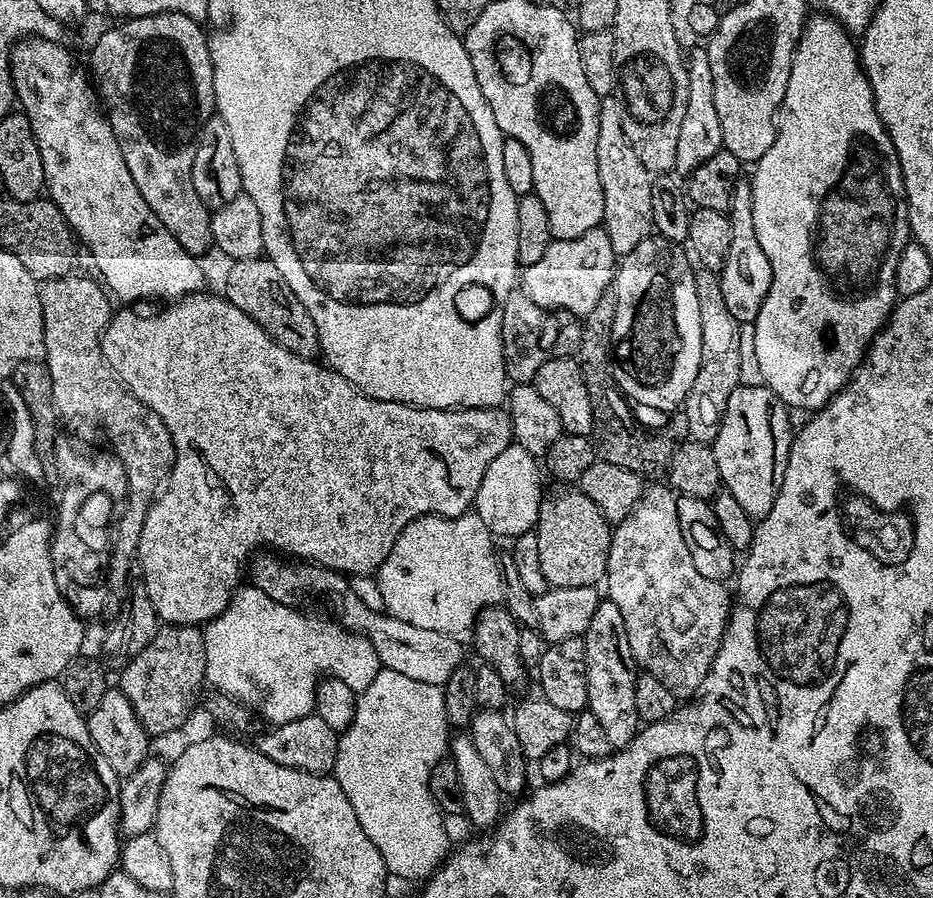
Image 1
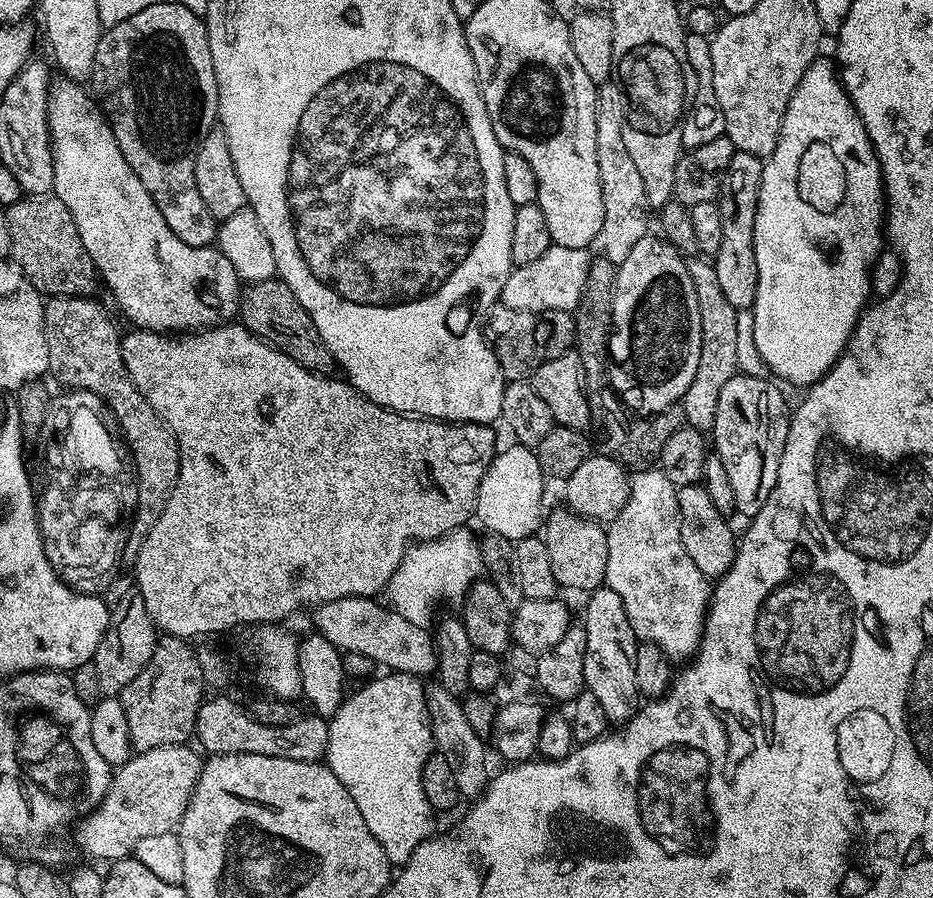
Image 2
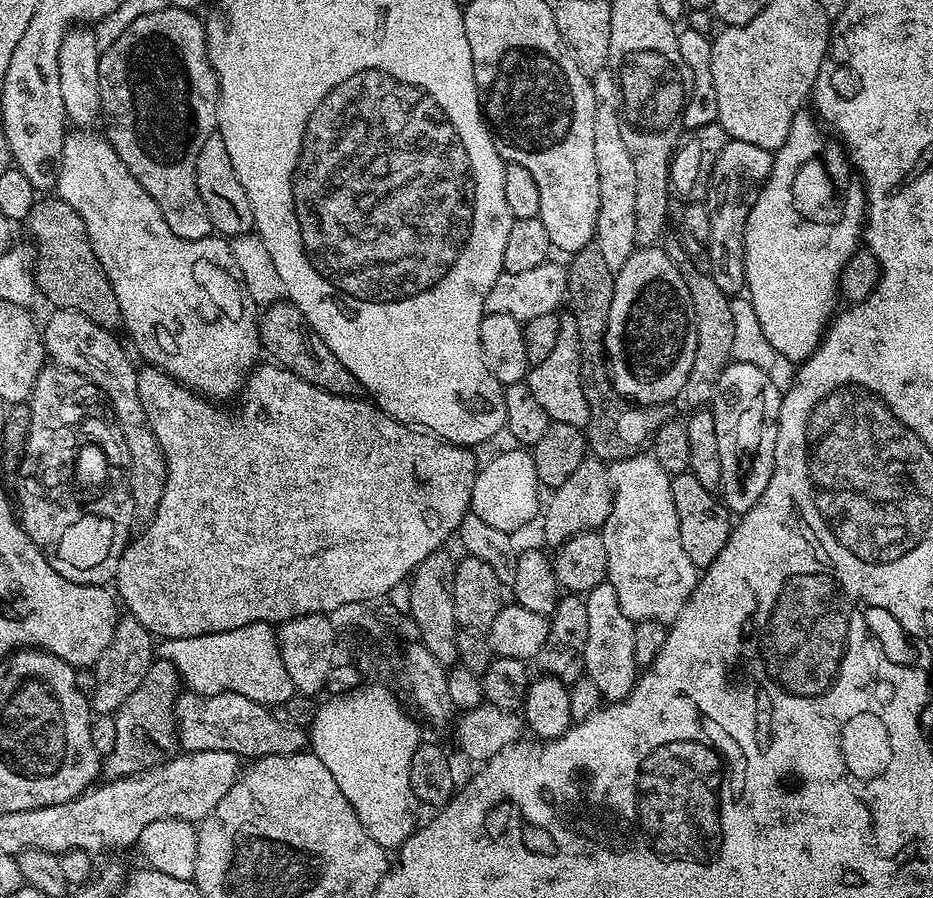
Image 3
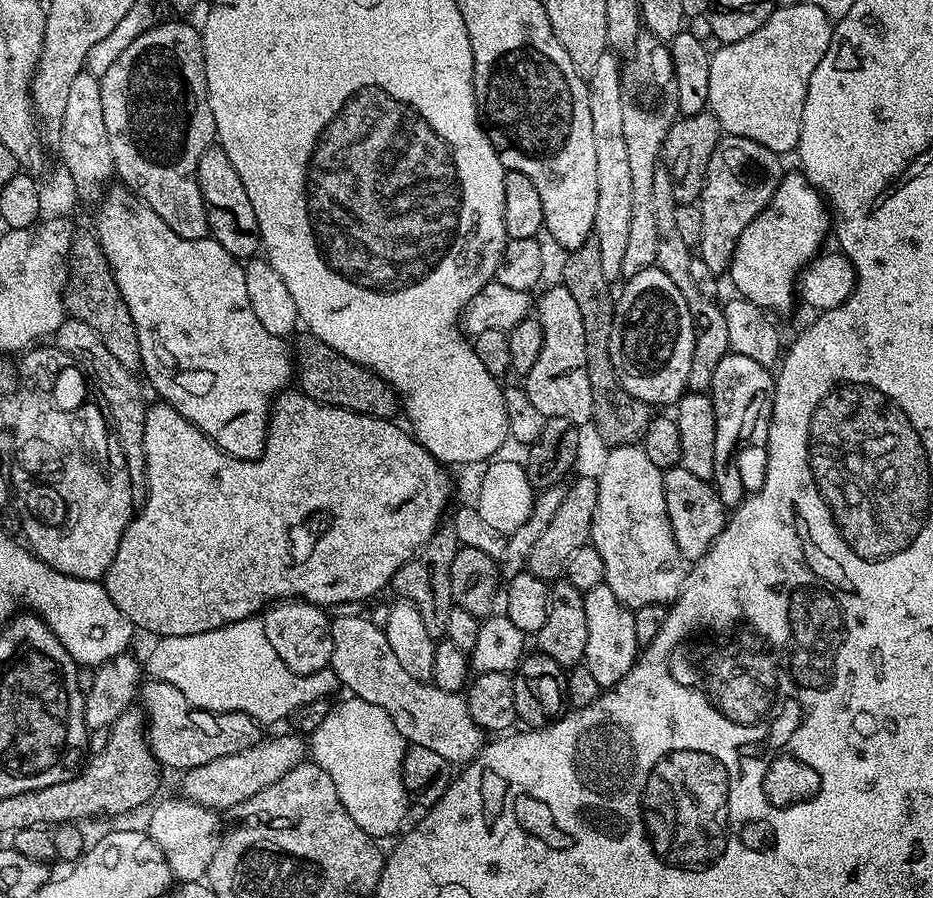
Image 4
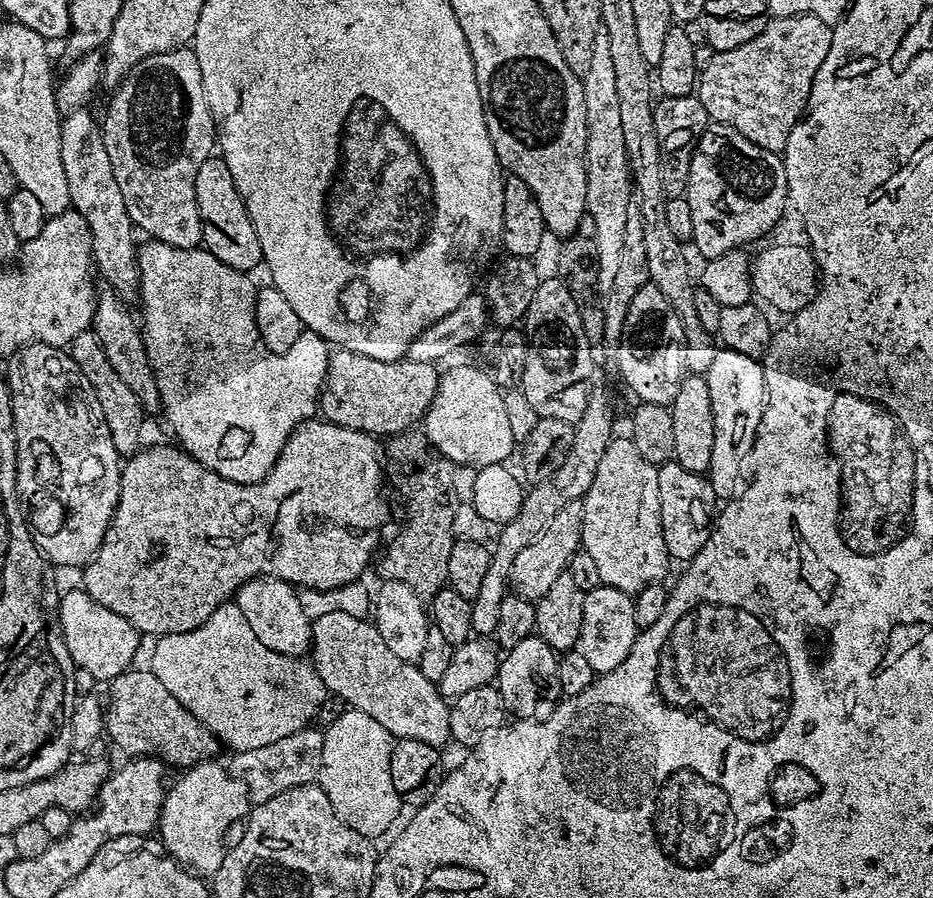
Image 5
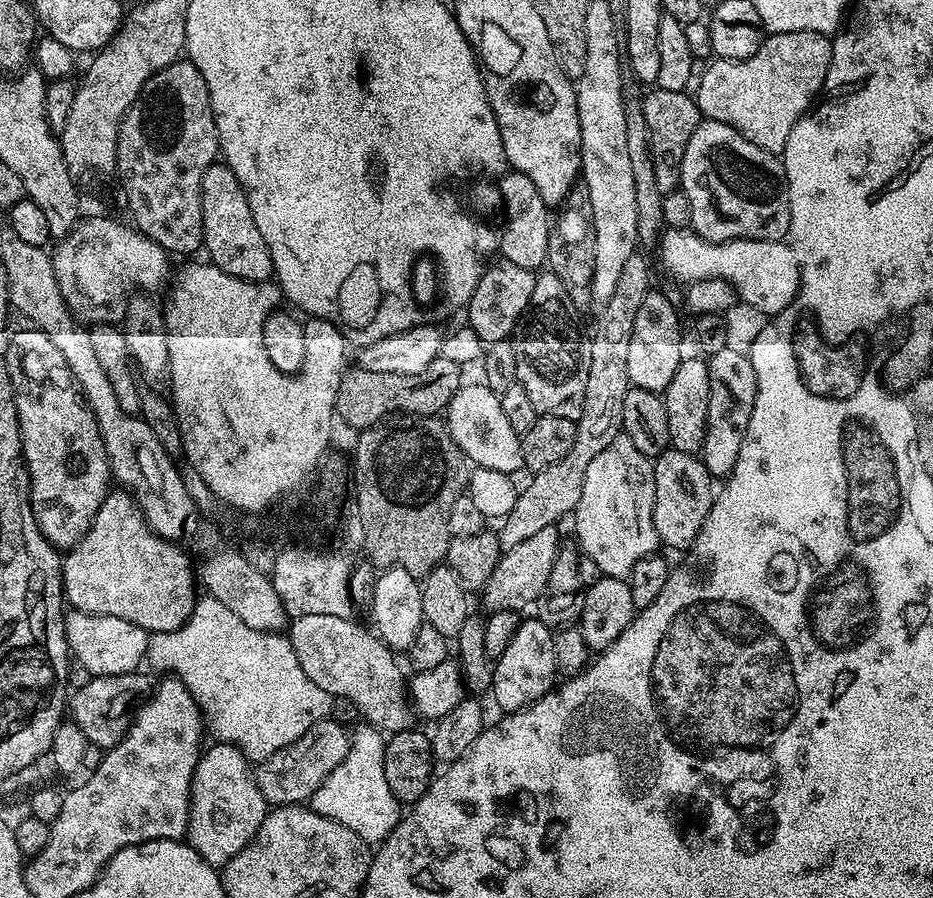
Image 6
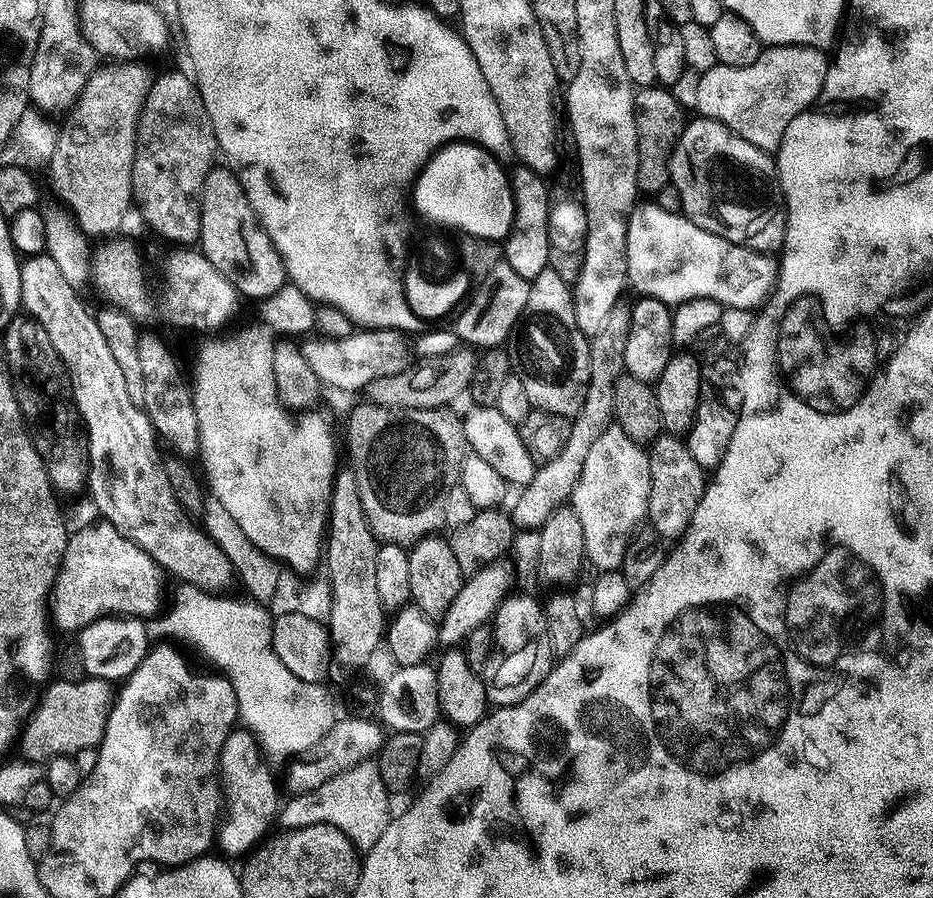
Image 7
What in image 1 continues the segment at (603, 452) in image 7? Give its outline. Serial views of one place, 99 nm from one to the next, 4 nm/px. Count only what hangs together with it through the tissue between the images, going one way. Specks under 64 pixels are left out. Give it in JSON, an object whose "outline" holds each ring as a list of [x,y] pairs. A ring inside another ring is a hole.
{"outline":[[[656,484],[653,488],[645,487],[641,491],[640,501],[632,507],[627,518],[612,529],[612,541],[610,542],[608,570],[606,573],[606,585],[608,584],[606,596],[607,599],[614,602],[614,606],[618,606],[618,611],[622,613],[622,622],[626,622],[626,638],[630,638],[630,650],[632,651],[632,656],[636,659],[637,665],[647,675],[658,678],[658,682],[662,682],[662,686],[666,686],[666,690],[670,690],[670,694],[674,694],[677,701],[684,702],[689,698],[695,697],[703,689],[704,680],[708,676],[710,666],[718,654],[718,646],[722,642],[724,631],[728,625],[730,599],[728,600],[728,592],[724,589],[727,587],[721,581],[706,578],[695,568],[694,561],[690,558],[690,550],[686,550],[686,541],[682,539],[682,529],[678,526],[677,493],[671,487],[661,484]]]}

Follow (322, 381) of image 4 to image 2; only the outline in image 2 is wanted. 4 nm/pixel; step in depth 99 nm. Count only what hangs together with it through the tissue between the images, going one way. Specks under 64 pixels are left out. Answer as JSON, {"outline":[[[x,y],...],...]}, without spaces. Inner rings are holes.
{"outline":[[[273,278],[257,284],[248,284],[240,294],[239,323],[249,328],[261,340],[267,340],[275,348],[281,348],[290,358],[294,358],[311,372],[331,373],[334,361],[330,350],[326,350],[326,342],[322,342],[322,334],[318,334],[318,326],[314,326],[314,318],[306,314],[302,302],[294,298],[294,290],[286,286],[283,280]]]}

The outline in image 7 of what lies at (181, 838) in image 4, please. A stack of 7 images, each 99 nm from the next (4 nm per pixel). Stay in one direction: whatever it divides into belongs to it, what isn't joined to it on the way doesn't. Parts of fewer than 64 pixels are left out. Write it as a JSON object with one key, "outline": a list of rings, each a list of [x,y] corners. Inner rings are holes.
{"outline":[[[237,727],[225,738],[218,765],[218,780],[226,801],[226,811],[218,824],[218,848],[220,844],[219,851],[225,857],[243,857],[251,853],[269,835],[268,827],[272,820],[274,824],[277,819],[282,796],[276,793],[276,780],[272,777],[267,763],[269,764],[269,761],[260,751],[255,736],[247,728]]]}

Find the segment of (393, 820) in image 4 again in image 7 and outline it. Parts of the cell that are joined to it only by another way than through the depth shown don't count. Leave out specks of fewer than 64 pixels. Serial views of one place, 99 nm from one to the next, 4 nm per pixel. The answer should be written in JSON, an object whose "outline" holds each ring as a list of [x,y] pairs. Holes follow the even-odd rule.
{"outline":[[[366,759],[358,766],[330,778],[330,782],[322,782],[322,786],[318,786],[318,790],[301,792],[288,799],[283,801],[278,812],[279,823],[284,823],[281,825],[285,829],[301,828],[311,824],[329,824],[342,830],[342,834],[346,834],[346,838],[350,838],[350,842],[357,850],[372,848],[374,842],[378,842],[378,838],[382,838],[382,830],[386,830],[390,819],[390,811],[388,812],[390,793],[388,787],[382,782],[382,774],[378,770],[378,766],[371,759]]]}

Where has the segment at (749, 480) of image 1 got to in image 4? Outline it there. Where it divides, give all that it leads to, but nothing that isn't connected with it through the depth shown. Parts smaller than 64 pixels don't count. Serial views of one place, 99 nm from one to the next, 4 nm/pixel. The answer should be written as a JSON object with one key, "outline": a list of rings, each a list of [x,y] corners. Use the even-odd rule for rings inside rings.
{"outline":[[[729,351],[714,369],[714,382],[710,395],[714,402],[714,414],[718,418],[718,438],[714,438],[714,474],[712,480],[725,509],[735,509],[746,495],[744,476],[732,459],[751,444],[768,443],[768,426],[772,422],[772,399],[776,393],[776,381],[767,368],[758,366],[754,358]]]}

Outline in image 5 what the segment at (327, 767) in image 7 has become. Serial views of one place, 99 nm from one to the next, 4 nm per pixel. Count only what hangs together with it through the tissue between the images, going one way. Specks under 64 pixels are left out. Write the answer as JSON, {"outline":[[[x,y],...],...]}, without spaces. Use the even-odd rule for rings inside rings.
{"outline":[[[309,726],[294,734],[286,734],[286,738],[278,738],[278,742],[270,742],[268,746],[235,753],[231,757],[230,771],[248,788],[253,805],[264,804],[294,786],[310,784],[317,779],[322,762],[323,741],[323,731],[319,727],[316,729],[316,726]]]}

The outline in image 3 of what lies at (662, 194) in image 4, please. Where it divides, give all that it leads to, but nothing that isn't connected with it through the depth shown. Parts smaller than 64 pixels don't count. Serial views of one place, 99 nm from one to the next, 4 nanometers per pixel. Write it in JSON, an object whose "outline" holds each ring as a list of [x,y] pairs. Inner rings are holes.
{"outline":[[[680,264],[680,273],[690,290],[696,327],[694,363],[690,366],[690,374],[686,374],[686,386],[682,393],[682,400],[685,400],[692,410],[711,405],[718,378],[722,378],[722,370],[726,370],[726,366],[732,360],[734,346],[732,300],[725,292],[718,290],[718,286],[714,286],[711,275],[701,265],[700,268],[696,264]]]}

